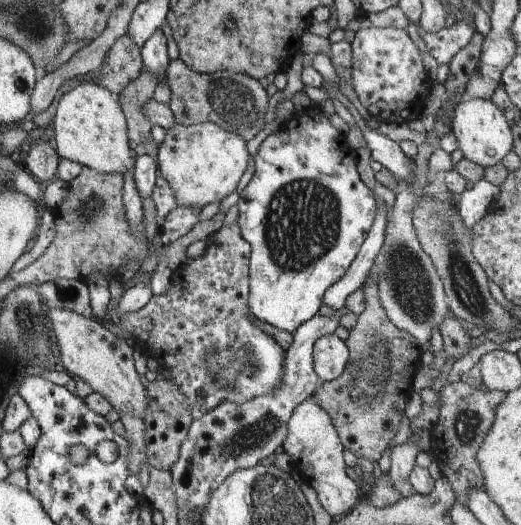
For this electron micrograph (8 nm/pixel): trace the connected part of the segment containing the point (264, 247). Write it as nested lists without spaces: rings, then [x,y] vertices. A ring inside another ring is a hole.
[[[320,106],[308,107],[298,114],[286,119],[280,128],[269,135],[259,146],[255,158],[254,175],[247,186],[239,195],[238,210],[239,216],[235,221],[240,227],[242,238],[249,242],[251,246],[251,257],[249,258],[249,309],[258,320],[268,322],[293,334],[297,328],[318,314],[318,310],[323,303],[323,296],[326,289],[338,282],[342,275],[350,268],[352,261],[356,258],[362,243],[366,240],[369,228],[375,221],[376,200],[373,191],[370,190],[360,179],[360,174],[356,169],[358,164],[357,150],[352,150],[346,142],[346,134],[338,131],[331,123]]]

